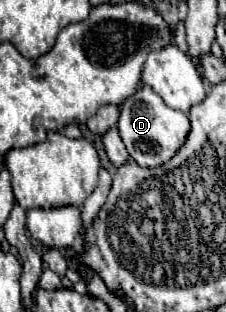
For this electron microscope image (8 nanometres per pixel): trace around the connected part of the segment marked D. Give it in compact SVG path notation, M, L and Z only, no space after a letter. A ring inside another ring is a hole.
M139 86L133 96L129 96L123 104L119 104L119 110L121 110L121 116L119 116L117 128L121 132L121 140L125 140L123 144L129 156L139 166L155 168L167 162L175 154L175 150L183 146L191 128L185 112L165 106L165 102L147 86Z

